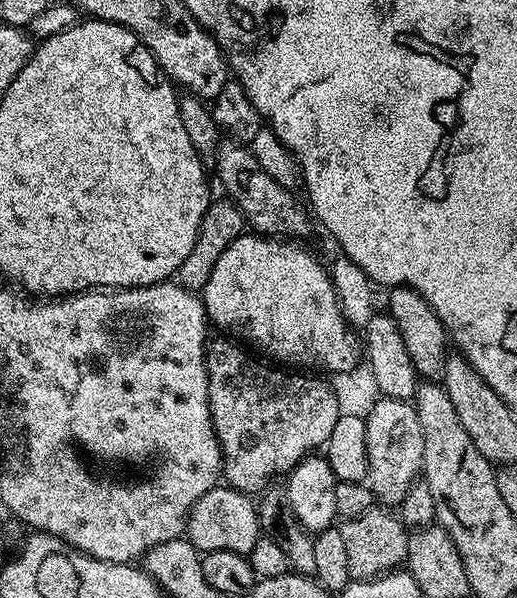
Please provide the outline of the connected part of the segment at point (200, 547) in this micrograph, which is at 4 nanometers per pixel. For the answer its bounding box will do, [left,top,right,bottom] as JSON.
[186,485,262,555]

